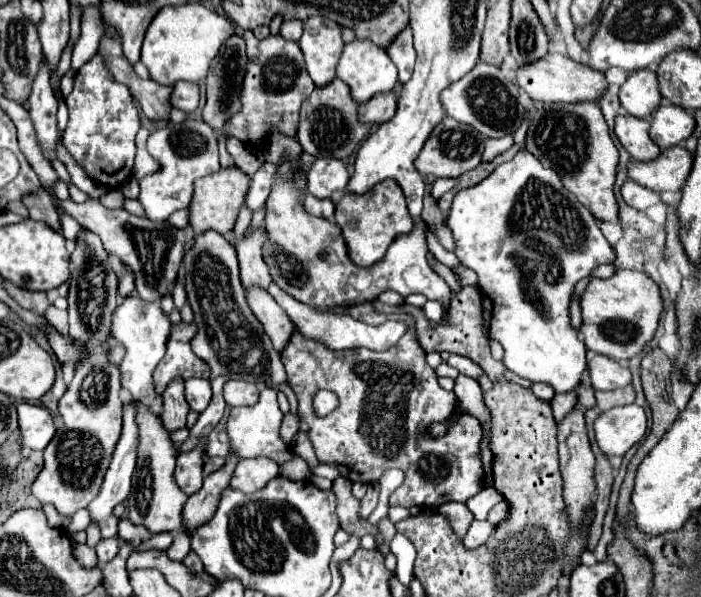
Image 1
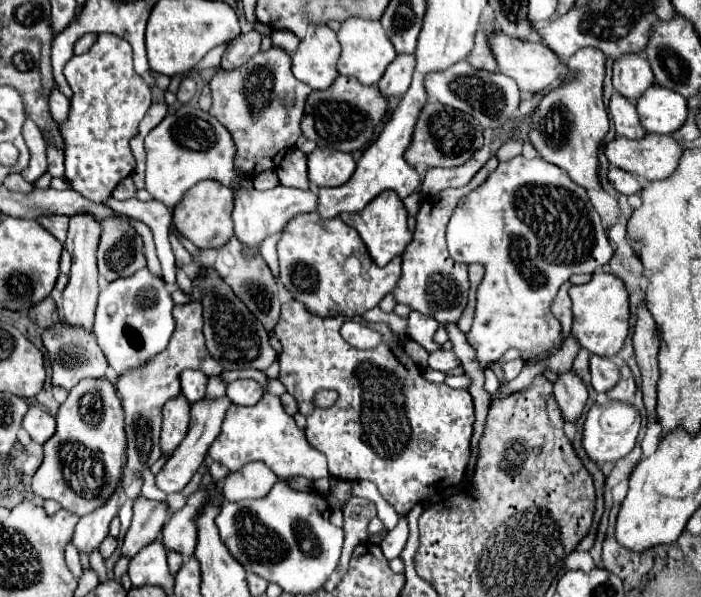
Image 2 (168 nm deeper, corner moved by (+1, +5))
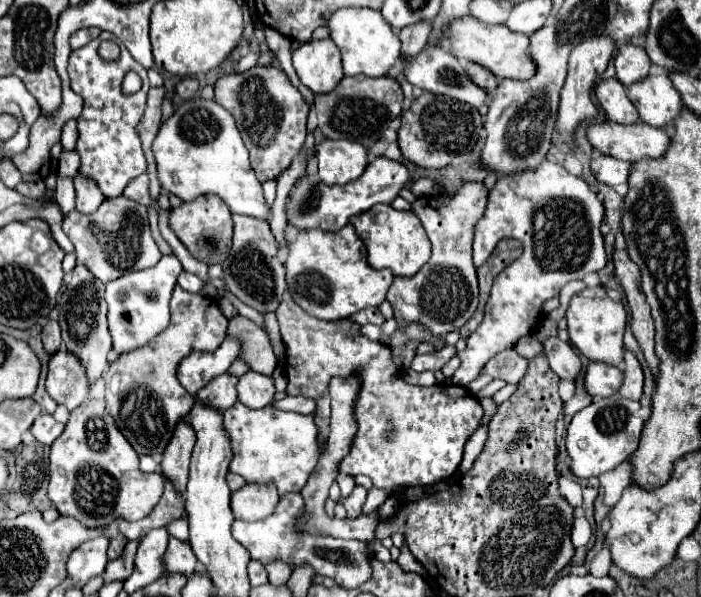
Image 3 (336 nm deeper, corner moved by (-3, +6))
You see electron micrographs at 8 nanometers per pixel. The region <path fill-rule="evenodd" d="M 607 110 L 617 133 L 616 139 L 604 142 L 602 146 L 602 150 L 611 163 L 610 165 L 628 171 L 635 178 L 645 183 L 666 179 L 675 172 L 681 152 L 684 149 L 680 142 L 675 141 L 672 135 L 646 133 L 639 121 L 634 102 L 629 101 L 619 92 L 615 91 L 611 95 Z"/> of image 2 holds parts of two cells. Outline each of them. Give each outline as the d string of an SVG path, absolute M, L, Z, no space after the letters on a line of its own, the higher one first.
M615 91L611 95L607 110L617 136L627 139L641 139L646 135L646 131L639 121L634 102L629 101L619 92Z
M646 133L641 139L627 139L617 136L613 141L604 142L602 150L605 152L610 165L628 171L641 182L666 179L677 169L679 158L684 147L675 141L672 135Z

